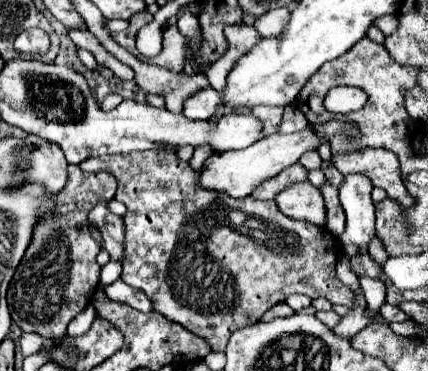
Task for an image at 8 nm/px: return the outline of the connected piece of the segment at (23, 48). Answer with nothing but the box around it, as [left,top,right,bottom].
[16,28,50,56]

